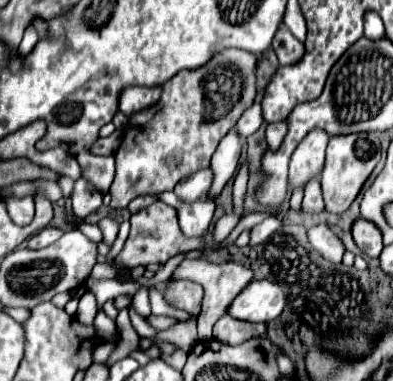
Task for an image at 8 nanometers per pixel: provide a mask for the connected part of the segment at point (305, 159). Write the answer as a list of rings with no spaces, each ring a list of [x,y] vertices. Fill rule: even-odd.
[[[313,129],[297,145],[289,165],[289,183],[293,185],[293,189],[305,185],[309,179],[321,173],[327,143],[329,143],[329,133],[325,129]]]

